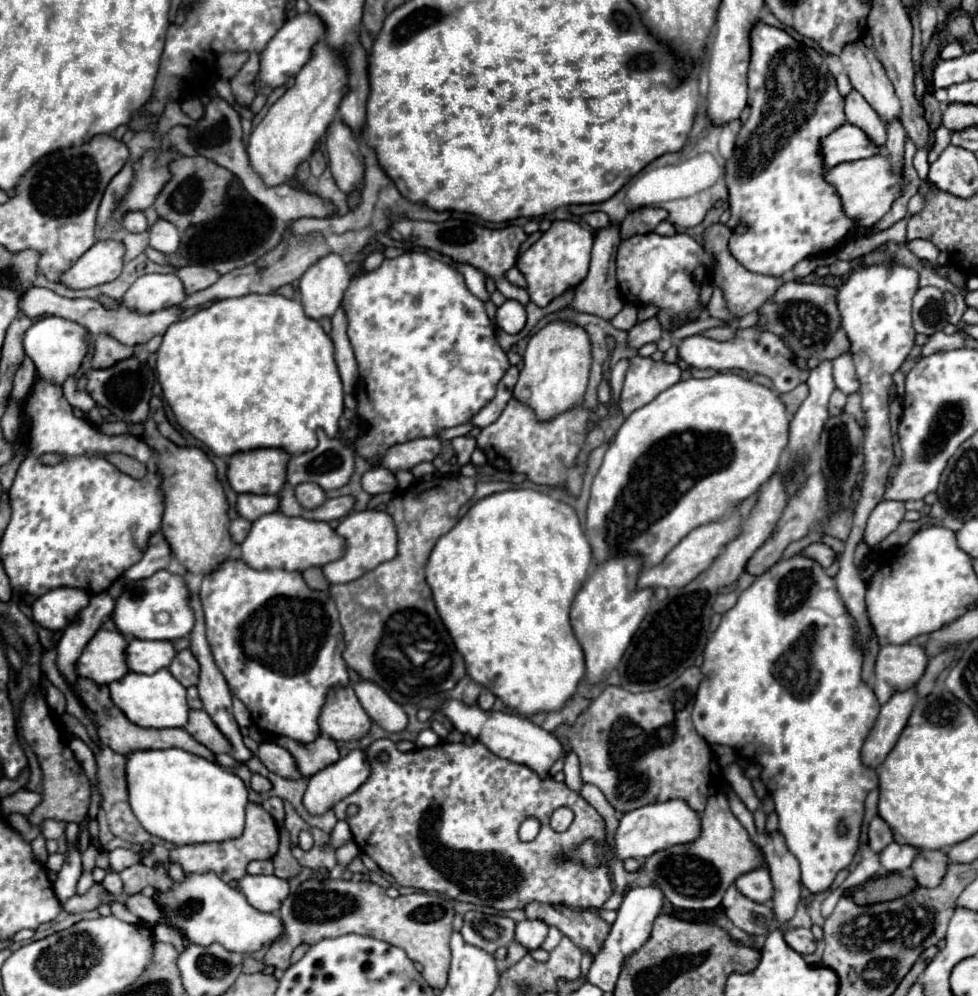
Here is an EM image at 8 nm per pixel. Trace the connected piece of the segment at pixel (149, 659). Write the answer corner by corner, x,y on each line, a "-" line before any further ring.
133,639
127,647
127,665
137,673
157,673
163,667
169,667
177,655
171,641
143,641

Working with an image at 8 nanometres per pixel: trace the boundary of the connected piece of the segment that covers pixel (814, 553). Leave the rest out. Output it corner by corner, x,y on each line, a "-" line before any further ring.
813,543
813,545
809,545
803,553
805,553
807,557
815,559
817,563
821,563
823,567
829,567
829,565
837,559
835,551
833,551
829,545
825,545
825,543

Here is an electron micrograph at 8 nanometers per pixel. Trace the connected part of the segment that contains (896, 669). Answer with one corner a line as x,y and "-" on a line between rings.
885,645
879,649
875,661
875,697
879,703
887,703
893,693
907,691
925,673
929,655
921,645

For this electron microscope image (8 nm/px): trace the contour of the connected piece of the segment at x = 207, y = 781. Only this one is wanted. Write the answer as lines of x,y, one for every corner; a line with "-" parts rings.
183,749
135,751
127,759
129,803
139,823
173,845
197,845
241,837
249,793
231,771

